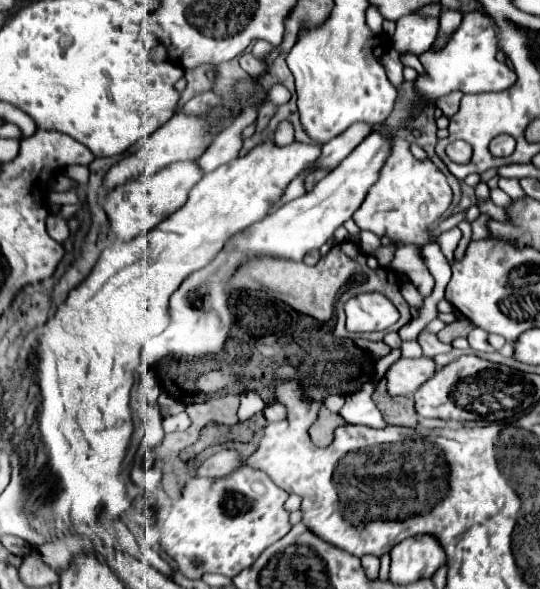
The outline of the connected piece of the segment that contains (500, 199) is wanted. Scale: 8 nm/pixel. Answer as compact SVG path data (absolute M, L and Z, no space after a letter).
M492 189L492 191L490 191L490 199L492 199L498 207L502 207L502 209L508 209L508 207L512 205L512 199L510 199L502 189Z

